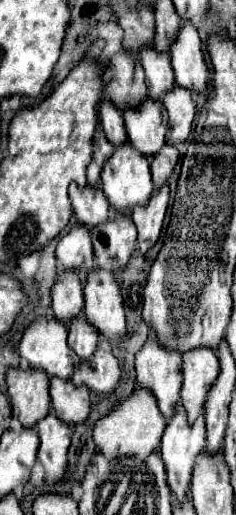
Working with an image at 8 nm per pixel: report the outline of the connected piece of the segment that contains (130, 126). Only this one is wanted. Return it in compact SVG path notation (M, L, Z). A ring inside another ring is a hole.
M147 99L139 109L125 109L123 117L129 143L147 159L153 159L165 145L167 111L163 103Z

